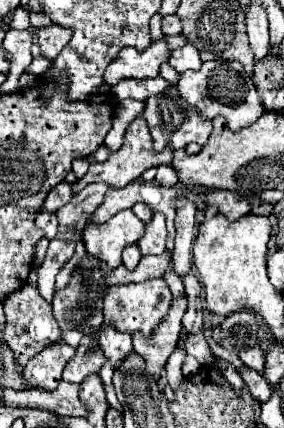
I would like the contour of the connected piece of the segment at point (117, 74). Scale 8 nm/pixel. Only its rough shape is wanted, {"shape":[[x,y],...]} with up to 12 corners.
{"shape":[[165,38],[147,50],[123,48],[107,66],[105,84],[155,78],[171,58]]}

